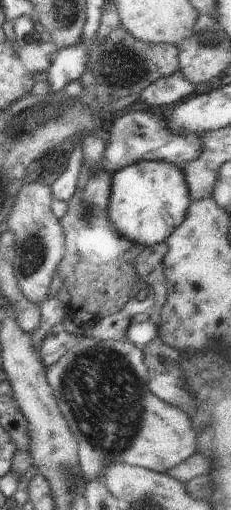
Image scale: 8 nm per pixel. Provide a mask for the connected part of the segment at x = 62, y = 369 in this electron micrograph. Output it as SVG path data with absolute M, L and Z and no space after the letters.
M88 335L80 336L77 344L67 350L67 352L65 352L65 354L63 354L63 356L61 356L58 361L55 361L52 364L47 364L46 377L49 386L51 386L53 389L54 396L58 402L59 410L63 413L69 430L73 433L74 439L78 442L79 464L81 465L83 476L85 476L87 481L99 479L102 482L102 477L100 476L101 471L104 468L107 468L110 464L118 462L124 462L130 464L131 466L135 465L161 474L166 474L166 470L169 470L170 468L185 462L193 453L197 452L199 449L197 436L195 436L194 431L191 428L191 416L187 414L187 412L182 411L180 408L166 403L158 396L155 396L155 394L149 390L146 377L147 373L148 370L144 361L144 354L140 347L137 347L133 343L123 339L116 341L97 340L96 338L89 337Z

